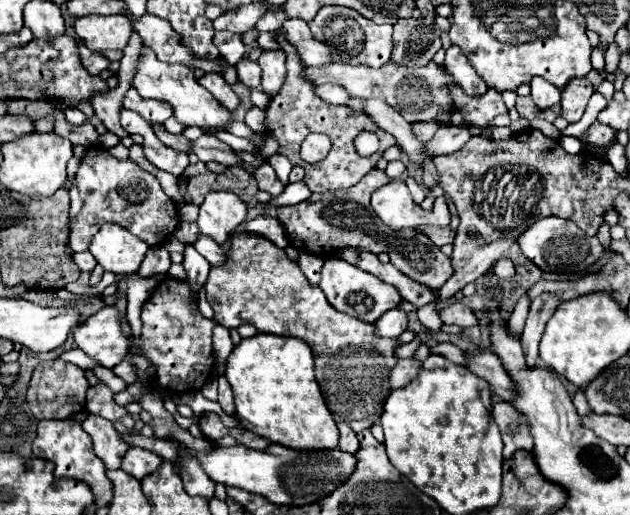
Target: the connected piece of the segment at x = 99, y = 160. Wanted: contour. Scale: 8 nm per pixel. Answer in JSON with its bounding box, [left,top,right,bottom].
[69,146,179,252]

